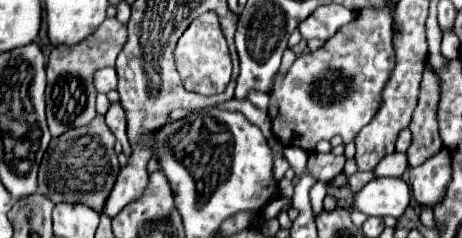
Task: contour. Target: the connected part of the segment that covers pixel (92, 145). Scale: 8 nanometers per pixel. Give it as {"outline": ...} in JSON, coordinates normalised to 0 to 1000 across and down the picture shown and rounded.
{"outline":[[[210,483],[206,508],[197,508],[184,534],[154,542],[132,576],[110,584],[106,626],[93,651],[93,676],[84,702],[84,803],[110,828],[119,853],[175,845],[180,861],[193,861],[206,887],[219,887],[223,845],[232,836],[232,811],[240,811],[240,777],[249,777],[249,727],[258,727],[258,676],[245,609],[249,609],[249,567],[232,542],[227,500],[219,483]]]}

